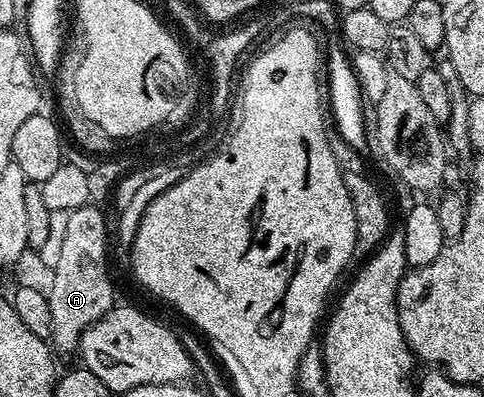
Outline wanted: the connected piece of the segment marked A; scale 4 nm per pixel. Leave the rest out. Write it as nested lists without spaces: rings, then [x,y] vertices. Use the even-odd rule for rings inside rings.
[[[88,203],[67,215],[61,256],[53,267],[55,278],[51,281],[51,289],[46,290],[49,311],[53,311],[50,340],[56,350],[74,350],[83,338],[83,332],[117,304],[115,285],[107,270],[107,221],[99,209],[102,208],[98,204]]]

